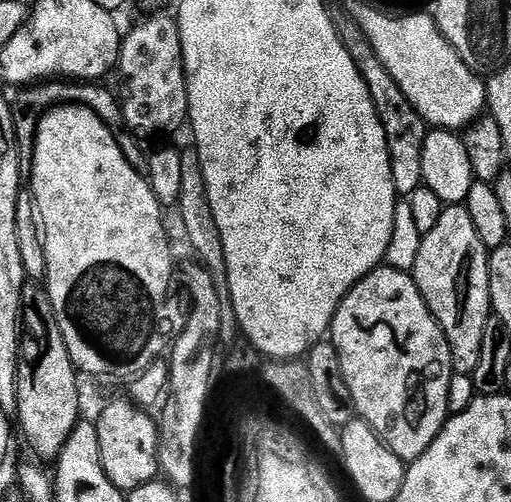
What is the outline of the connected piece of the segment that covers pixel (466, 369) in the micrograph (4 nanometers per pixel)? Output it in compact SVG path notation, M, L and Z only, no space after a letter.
M449 204L442 209L439 224L421 239L418 258L411 271L419 292L435 320L443 328L453 353L456 373L472 375L479 364L483 332L491 321L493 301L489 287L489 255L466 207Z

